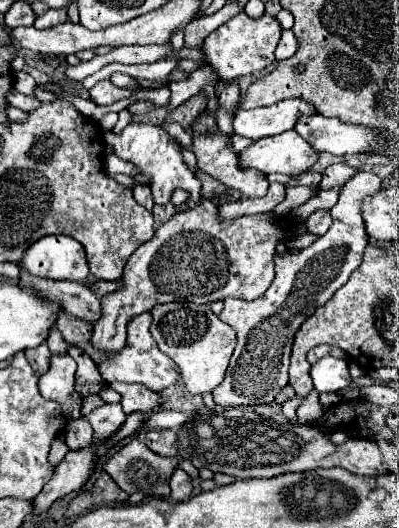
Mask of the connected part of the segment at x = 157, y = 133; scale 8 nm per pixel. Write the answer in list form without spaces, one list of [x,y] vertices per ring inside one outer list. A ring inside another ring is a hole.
[[[129,124],[121,134],[113,134],[113,132],[107,132],[105,134],[105,140],[113,146],[113,152],[125,160],[125,162],[131,162],[133,166],[139,168],[139,174],[147,176],[151,182],[151,192],[153,192],[153,200],[157,204],[169,204],[171,202],[171,196],[175,190],[183,188],[191,194],[191,204],[197,202],[201,198],[199,190],[201,190],[201,182],[195,178],[195,174],[185,166],[183,162],[183,156],[181,156],[181,146],[175,138],[171,138],[161,126],[155,126],[155,124]]]

